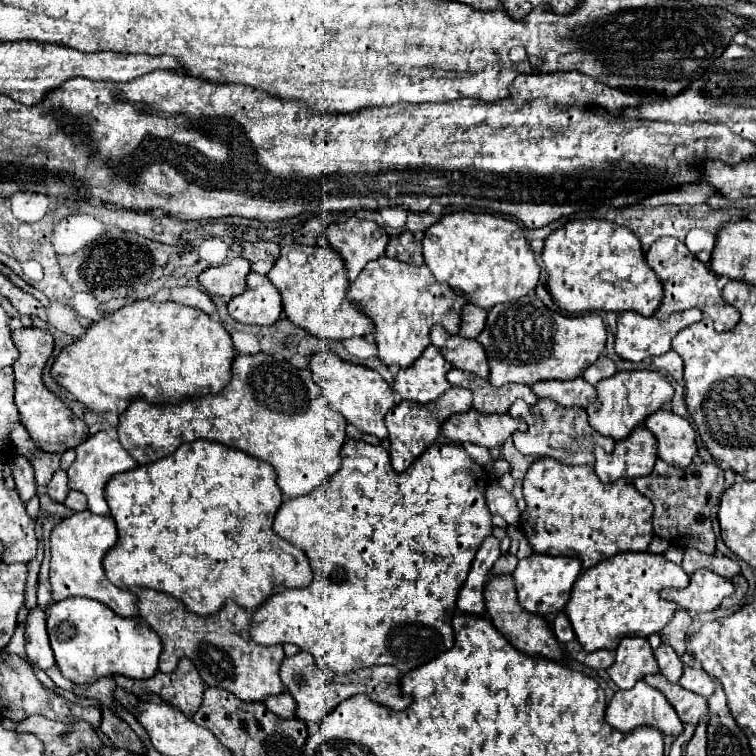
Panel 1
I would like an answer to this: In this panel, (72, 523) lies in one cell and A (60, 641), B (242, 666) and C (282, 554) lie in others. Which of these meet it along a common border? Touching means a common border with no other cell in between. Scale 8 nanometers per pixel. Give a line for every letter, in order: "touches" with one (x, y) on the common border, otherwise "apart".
A: touches (98, 601)
B: touches (136, 600)
C: touches (106, 552)

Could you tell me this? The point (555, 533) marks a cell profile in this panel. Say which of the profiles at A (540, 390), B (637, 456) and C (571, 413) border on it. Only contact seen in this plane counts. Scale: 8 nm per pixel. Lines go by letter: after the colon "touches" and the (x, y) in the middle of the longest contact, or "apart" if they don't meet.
A: apart
B: touches (609, 481)
C: touches (567, 463)

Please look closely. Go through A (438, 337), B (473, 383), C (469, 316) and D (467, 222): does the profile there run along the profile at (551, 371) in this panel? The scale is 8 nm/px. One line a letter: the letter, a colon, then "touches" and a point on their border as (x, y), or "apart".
A: touches (486, 356)
B: touches (507, 383)
C: touches (484, 325)
D: touches (511, 299)

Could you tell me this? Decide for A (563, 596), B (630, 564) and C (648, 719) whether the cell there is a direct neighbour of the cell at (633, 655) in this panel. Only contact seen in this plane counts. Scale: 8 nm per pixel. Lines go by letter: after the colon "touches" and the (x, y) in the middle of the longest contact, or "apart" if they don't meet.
A: apart
B: touches (629, 636)
C: touches (631, 687)

